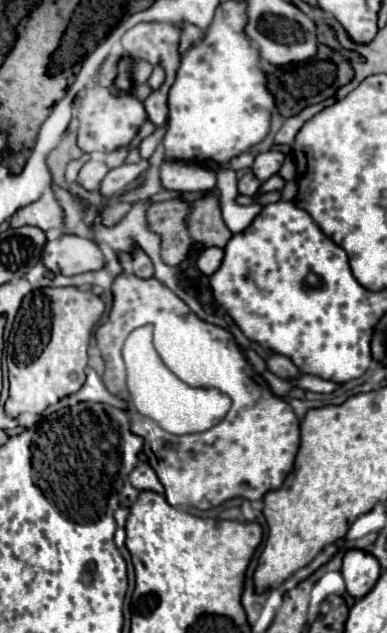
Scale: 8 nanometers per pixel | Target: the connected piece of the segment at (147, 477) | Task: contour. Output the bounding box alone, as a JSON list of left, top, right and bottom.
[129,463,163,493]

